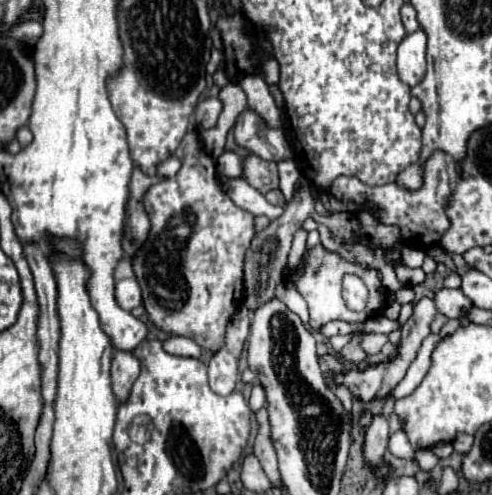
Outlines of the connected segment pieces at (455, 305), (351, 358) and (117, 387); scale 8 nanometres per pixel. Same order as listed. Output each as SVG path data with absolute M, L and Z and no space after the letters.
M440 289L434 295L436 309L448 319L464 317L472 309L472 301L460 289Z
M356 331L353 334L354 337L350 343L340 351L340 357L342 357L344 361L348 361L348 363L360 363L360 361L364 361L366 353L364 353L361 347L361 341L366 334L366 332L362 331Z
M126 351L114 353L110 375L112 375L112 389L114 389L118 403L124 403L128 399L138 373L140 373L140 363L130 351L128 353Z

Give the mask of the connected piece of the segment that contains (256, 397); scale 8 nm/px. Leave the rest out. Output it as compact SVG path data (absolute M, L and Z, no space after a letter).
M254 383L254 387L252 387L252 397L250 397L250 407L252 407L252 411L258 411L258 409L264 405L264 401L266 401L266 389L262 389L262 385Z

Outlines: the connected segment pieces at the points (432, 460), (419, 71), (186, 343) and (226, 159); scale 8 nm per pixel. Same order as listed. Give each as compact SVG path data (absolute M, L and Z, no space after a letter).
M420 449L420 451L416 451L414 461L418 463L418 467L422 471L432 471L436 467L436 463L438 463L438 457L432 451L428 451L428 449Z
M422 29L406 35L398 45L398 75L414 87L426 73L426 33Z
M170 337L164 341L164 349L180 357L200 357L202 355L202 347L196 341L190 341L188 337Z
M224 151L218 159L218 173L226 175L226 177L240 177L242 175L242 165L240 165L240 157L234 151Z

